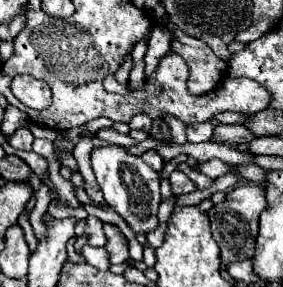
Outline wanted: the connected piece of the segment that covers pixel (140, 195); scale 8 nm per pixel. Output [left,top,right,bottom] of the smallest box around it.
[92,146,160,234]

